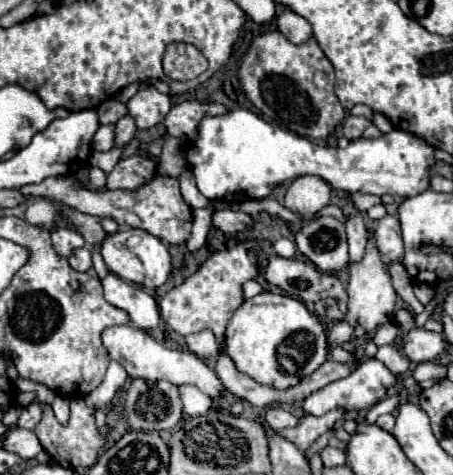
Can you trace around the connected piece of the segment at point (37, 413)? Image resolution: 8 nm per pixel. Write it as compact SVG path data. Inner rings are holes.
M33 400L29 406L25 406L25 408L21 410L21 416L19 416L19 420L17 420L17 426L19 426L19 428L27 428L27 430L33 430L33 428L39 424L41 414L43 414L43 410L45 410L47 406L49 406L47 402Z

